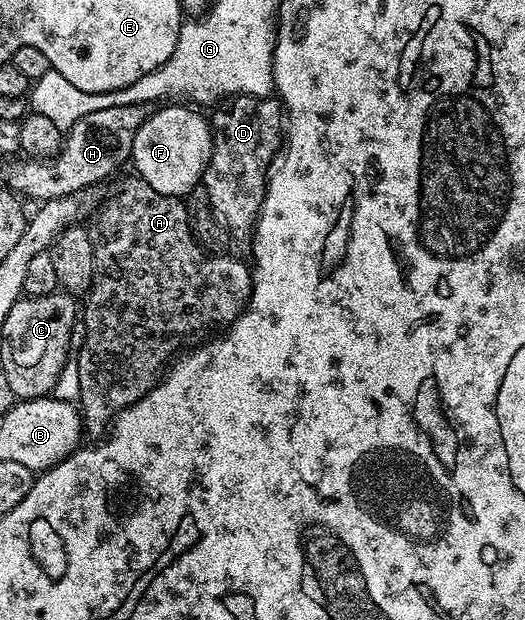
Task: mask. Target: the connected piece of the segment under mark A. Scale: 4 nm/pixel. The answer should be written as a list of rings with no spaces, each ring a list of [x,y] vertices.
[[[131,177],[119,195],[104,205],[103,212],[89,223],[89,230],[95,250],[95,276],[81,303],[83,344],[73,370],[79,383],[77,403],[83,409],[112,407],[112,412],[118,413],[154,389],[165,365],[172,362],[186,339],[218,323],[230,325],[243,312],[251,299],[251,267],[228,253],[204,251],[189,229],[186,202],[174,195],[157,193],[138,177]]]

